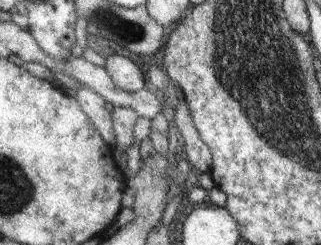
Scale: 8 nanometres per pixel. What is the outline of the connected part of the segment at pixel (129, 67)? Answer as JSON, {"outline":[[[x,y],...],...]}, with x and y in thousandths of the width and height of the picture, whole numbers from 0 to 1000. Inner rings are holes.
{"outline":[[[371,220],[336,229],[327,278],[374,363],[424,376],[464,351],[436,273],[399,233]]]}

